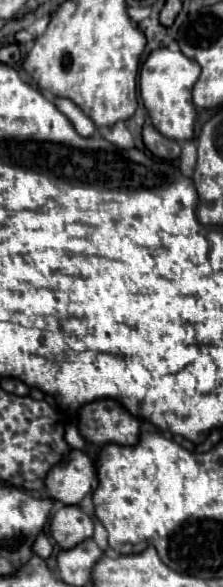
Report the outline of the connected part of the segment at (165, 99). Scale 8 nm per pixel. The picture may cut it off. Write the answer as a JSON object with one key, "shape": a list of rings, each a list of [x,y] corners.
{"shape":[[[167,47],[155,49],[149,53],[145,63],[139,71],[139,89],[143,105],[149,113],[153,127],[169,139],[187,141],[193,137],[193,121],[195,121],[195,107],[191,101],[191,89],[201,73],[201,67],[193,61],[183,57],[179,51],[171,51]]]}

